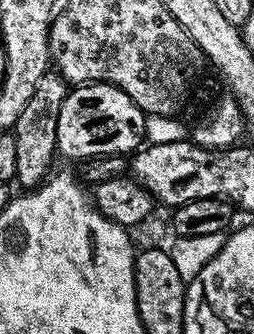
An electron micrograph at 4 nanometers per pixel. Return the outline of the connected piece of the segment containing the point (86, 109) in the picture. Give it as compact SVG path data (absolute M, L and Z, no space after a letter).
M104 83L70 88L59 111L56 152L62 157L84 159L105 154L129 155L142 144L146 114L122 89Z

